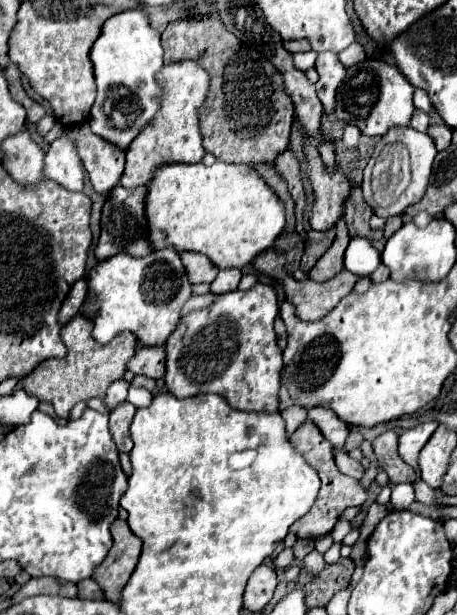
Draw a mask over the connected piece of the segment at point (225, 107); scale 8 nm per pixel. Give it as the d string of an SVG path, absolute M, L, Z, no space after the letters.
M217 18L175 20L165 28L161 42L163 42L163 50L165 50L165 64L171 64L171 62L177 62L183 58L191 58L191 60L201 62L201 66L211 76L207 104L199 112L203 146L207 152L215 154L215 158L221 162L253 166L259 162L273 162L277 158L277 154L281 154L289 146L289 134L291 134L295 106L293 106L289 94L285 92L281 72L265 56L243 46L231 32L227 32L223 28L223 24Z

